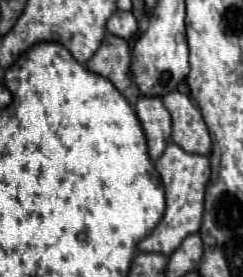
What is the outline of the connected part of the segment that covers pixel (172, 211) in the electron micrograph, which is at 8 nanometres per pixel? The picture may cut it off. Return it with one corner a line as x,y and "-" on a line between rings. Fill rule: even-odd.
170,143
162,153
162,157
156,161
156,171
160,173
160,179
166,191
166,213
158,223
158,227
138,243
138,249
170,255
174,249
178,249
178,245
186,235
198,233
200,229
202,211
204,211
204,191
210,179
210,163
206,155
186,153
176,143

